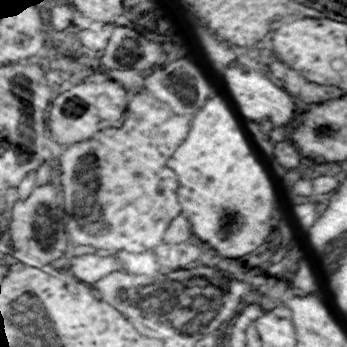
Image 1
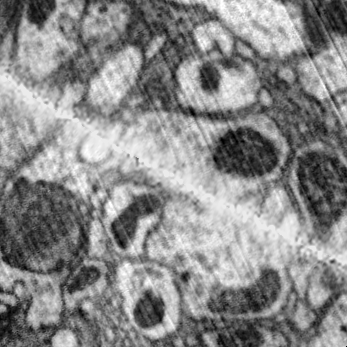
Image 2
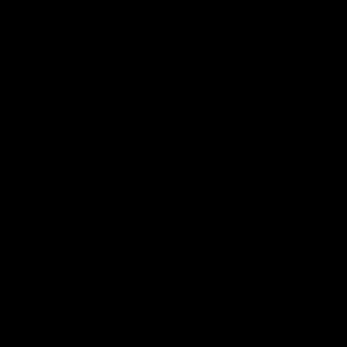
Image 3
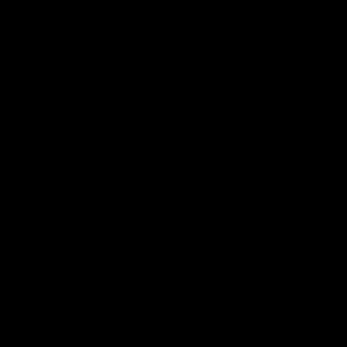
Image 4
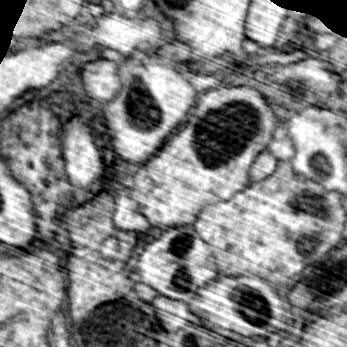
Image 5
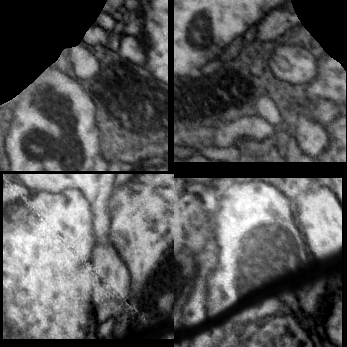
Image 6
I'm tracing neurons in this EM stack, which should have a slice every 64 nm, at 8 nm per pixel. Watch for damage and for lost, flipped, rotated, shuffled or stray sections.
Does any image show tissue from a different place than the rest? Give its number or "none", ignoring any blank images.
6

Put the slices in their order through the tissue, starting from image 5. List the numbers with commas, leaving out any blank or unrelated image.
5, 2, 1

